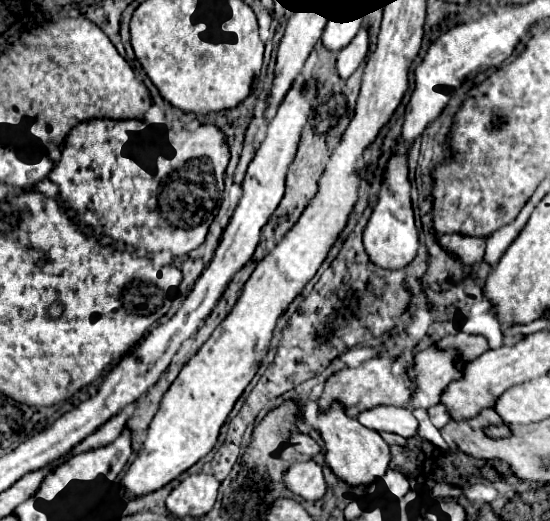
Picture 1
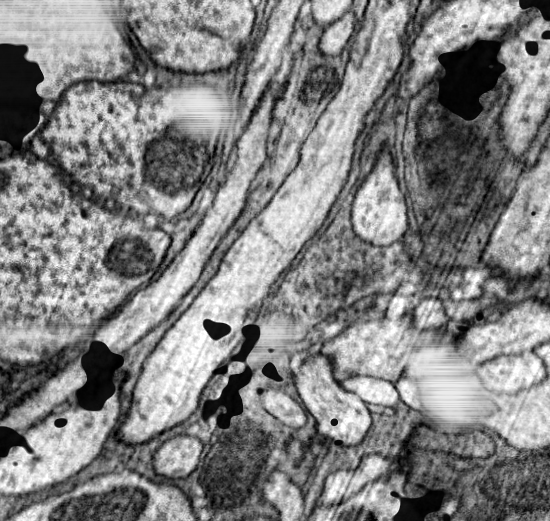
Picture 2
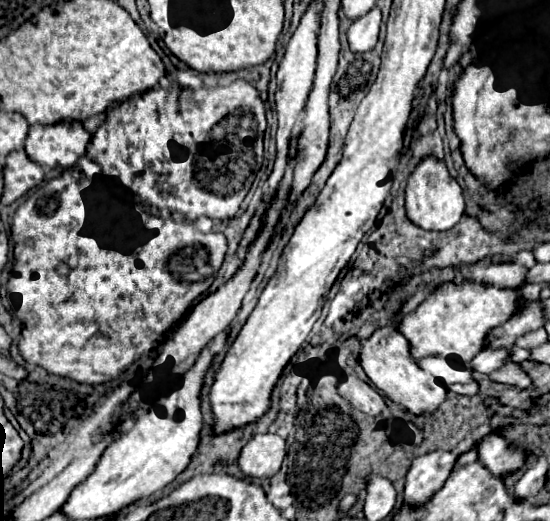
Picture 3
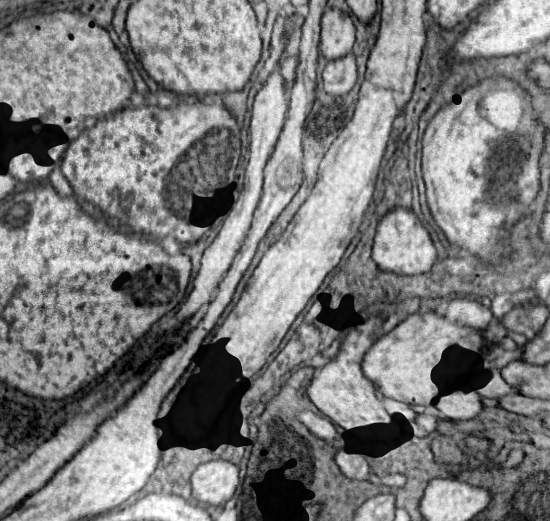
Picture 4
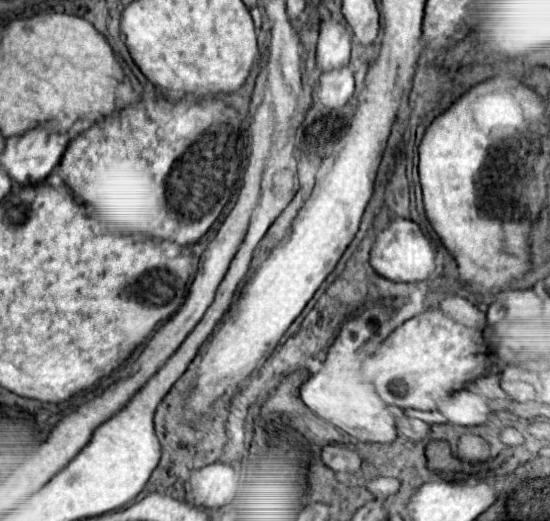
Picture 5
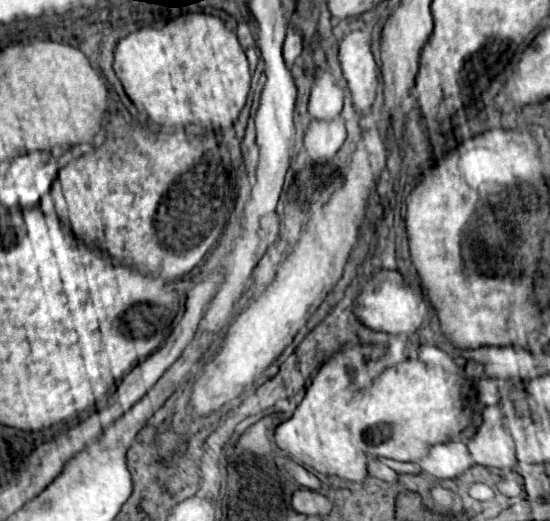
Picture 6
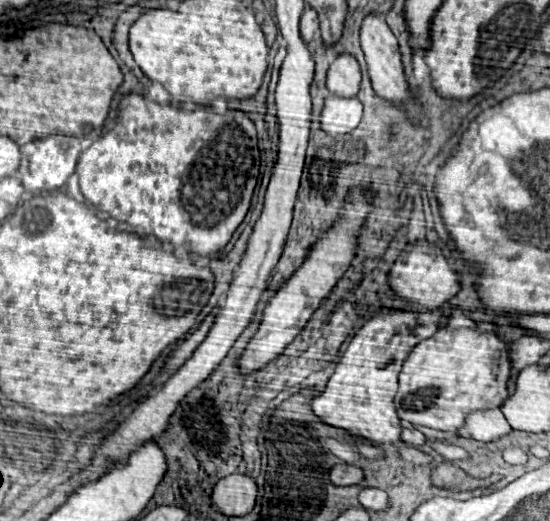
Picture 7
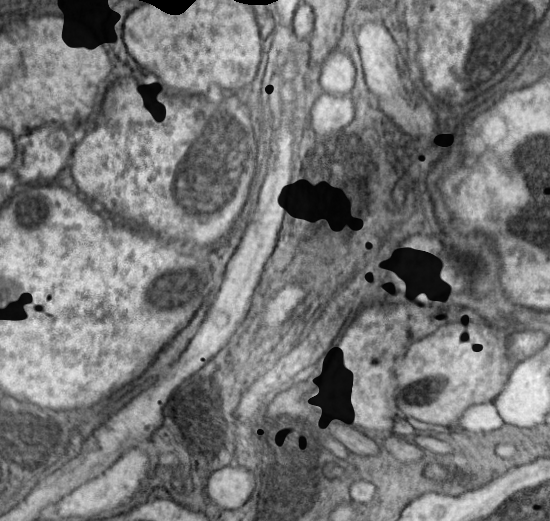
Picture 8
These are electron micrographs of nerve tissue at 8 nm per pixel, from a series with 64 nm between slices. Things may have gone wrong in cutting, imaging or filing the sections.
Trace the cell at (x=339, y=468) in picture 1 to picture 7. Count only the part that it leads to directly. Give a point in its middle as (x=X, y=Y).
(x=361, y=398)

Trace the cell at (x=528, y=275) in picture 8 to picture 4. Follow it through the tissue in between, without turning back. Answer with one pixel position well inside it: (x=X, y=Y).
(x=482, y=152)

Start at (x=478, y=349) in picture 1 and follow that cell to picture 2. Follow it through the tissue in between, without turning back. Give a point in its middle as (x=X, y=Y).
(x=466, y=311)

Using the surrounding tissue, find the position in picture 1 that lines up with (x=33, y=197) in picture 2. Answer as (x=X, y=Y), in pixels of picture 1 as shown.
(x=46, y=236)

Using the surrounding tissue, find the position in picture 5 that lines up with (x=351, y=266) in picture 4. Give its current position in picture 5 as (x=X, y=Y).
(x=347, y=271)

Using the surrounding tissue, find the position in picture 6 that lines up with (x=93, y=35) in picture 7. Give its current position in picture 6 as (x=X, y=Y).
(x=76, y=51)

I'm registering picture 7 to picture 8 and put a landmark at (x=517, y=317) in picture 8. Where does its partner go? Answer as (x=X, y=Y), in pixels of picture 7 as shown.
(x=524, y=322)

